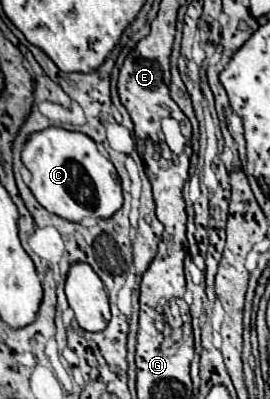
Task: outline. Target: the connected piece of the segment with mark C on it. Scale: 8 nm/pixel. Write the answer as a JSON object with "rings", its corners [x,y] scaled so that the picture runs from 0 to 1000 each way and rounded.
{"rings":[[[204,316],[122,331],[85,366],[78,401],[115,431],[107,476],[137,506],[241,551],[300,556],[307,546],[404,546],[456,511],[448,451],[426,416],[374,391],[359,361],[322,336]]]}

